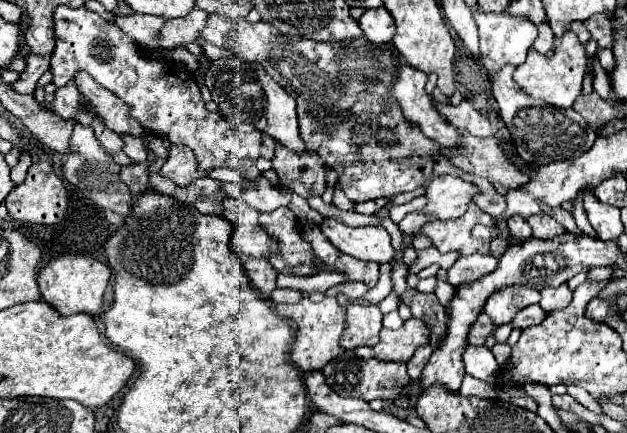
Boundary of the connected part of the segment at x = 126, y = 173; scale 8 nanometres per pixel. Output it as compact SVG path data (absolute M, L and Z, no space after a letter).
M150 148L147 151L149 154L147 162L133 164L133 166L123 166L123 170L121 170L121 180L129 186L129 190L131 190L133 196L139 196L139 192L147 190L147 168L156 159L155 154Z

